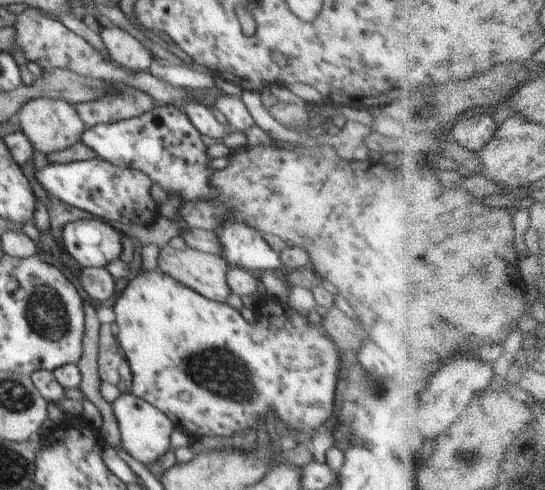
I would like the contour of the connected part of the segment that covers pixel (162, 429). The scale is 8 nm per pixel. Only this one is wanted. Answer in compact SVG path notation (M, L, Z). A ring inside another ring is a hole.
M132 393L121 394L117 401L112 403L112 407L119 426L121 447L131 457L144 465L153 465L157 459L169 453L171 433L177 427L165 413Z

